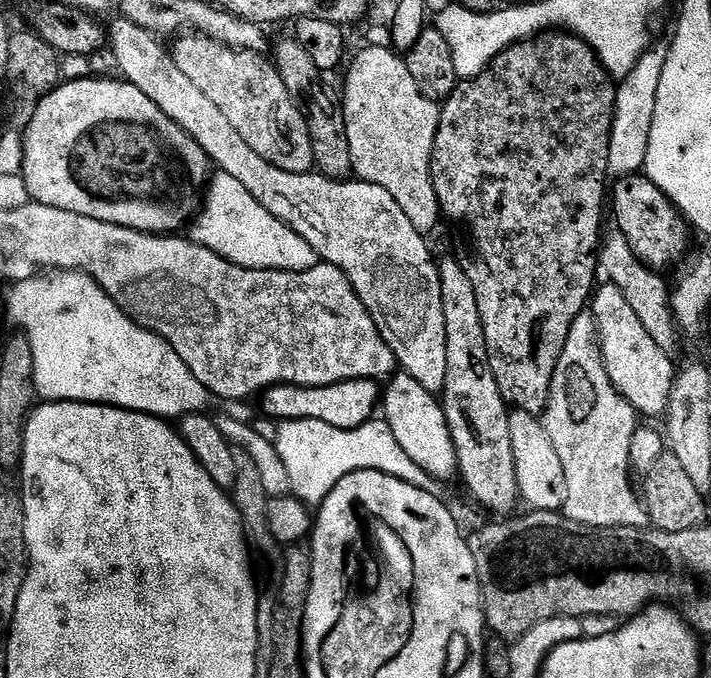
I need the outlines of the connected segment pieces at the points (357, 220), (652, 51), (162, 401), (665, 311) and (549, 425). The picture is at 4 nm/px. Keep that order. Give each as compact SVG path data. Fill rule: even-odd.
M116 18L112 28L107 29L106 40L112 44L112 56L120 67L119 75L128 83L138 86L166 118L178 122L202 150L206 150L209 160L219 171L225 172L230 178L242 182L274 218L278 218L288 227L288 231L296 233L299 239L310 242L313 253L323 263L338 266L342 274L350 282L350 286L358 294L362 306L374 318L374 326L378 326L378 334L390 346L396 358L397 365L418 382L425 390L433 394L443 393L446 386L446 313L442 310L442 282L440 281L440 266L437 257L432 257L428 249L429 241L418 230L414 230L410 218L402 211L402 206L390 198L382 186L371 184L365 180L349 178L347 180L331 180L313 170L302 174L290 174L290 170L278 170L262 154L257 154L234 130L233 124L222 115L222 110L178 70L171 51L163 48L161 41L152 36L142 26L134 26L134 22Z
M653 43L638 58L634 70L619 81L614 106L614 126L610 130L610 158L608 175L612 178L635 176L646 162L646 150L650 150L650 126L654 126L654 106L658 102L658 82L662 82L662 69L666 66L668 44Z
M52 270L47 274L41 274L29 280L15 281L9 288L12 289L8 292L8 316L14 323L20 324L18 326L19 331L28 336L30 346L33 347L34 366L36 367L36 394L41 401L73 400L83 404L108 404L111 408L125 408L131 412L141 412L147 416L159 416L161 420L169 422L179 421L195 412L204 412L207 409L207 404L213 403L212 393L206 390L206 386L202 386L202 382L198 382L198 378L194 378L194 374L190 374L190 366L186 366L186 362L182 362L182 358L178 358L174 346L167 344L161 336L154 334L150 329L134 323L108 297L106 290L102 290L102 286L98 286L98 282L94 282L94 278L90 278L84 272L57 272Z
M612 230L609 236L607 233L603 237L598 253L598 268L603 275L604 272L608 275L605 276L607 283L622 290L626 303L634 309L634 314L638 314L646 334L650 334L650 338L654 338L654 342L658 342L658 346L662 346L664 352L675 353L678 329L672 316L669 281L664 281L660 277L663 275L657 269L646 267L638 258L638 254L630 250L630 242L626 242L626 238L618 230Z
M585 310L574 318L574 326L570 326L570 334L566 338L566 346L562 350L562 358L558 358L558 366L554 370L548 408L542 417L546 434L550 434L550 442L554 442L554 450L558 450L558 458L562 458L562 470L566 470L566 490L568 497L562 509L563 515L569 520L585 524L591 528L647 528L650 521L648 519L648 509L642 503L641 497L632 488L632 477L630 475L630 438L634 438L638 427L638 413L630 406L630 402L623 394L610 382L610 374L606 374L604 359L600 357L600 335L598 326L594 322L594 314L590 310Z

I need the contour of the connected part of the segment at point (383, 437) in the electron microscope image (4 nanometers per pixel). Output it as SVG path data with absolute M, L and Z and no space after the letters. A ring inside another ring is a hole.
M320 419L288 420L279 423L277 436L274 436L279 457L290 473L293 493L309 507L316 508L323 504L338 482L346 474L369 471L390 474L402 482L410 482L418 486L418 490L426 490L426 494L434 494L443 504L451 505L452 492L449 485L436 480L402 446L398 446L398 438L388 428L387 423L369 422L354 431L338 430Z

